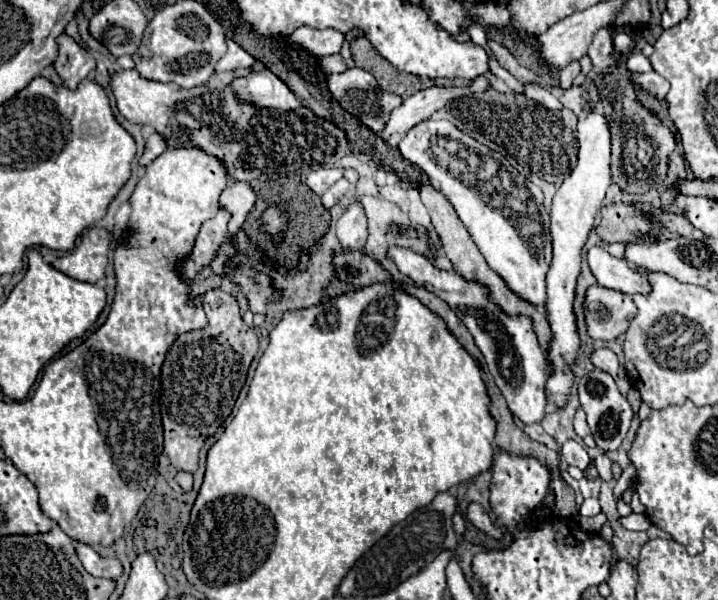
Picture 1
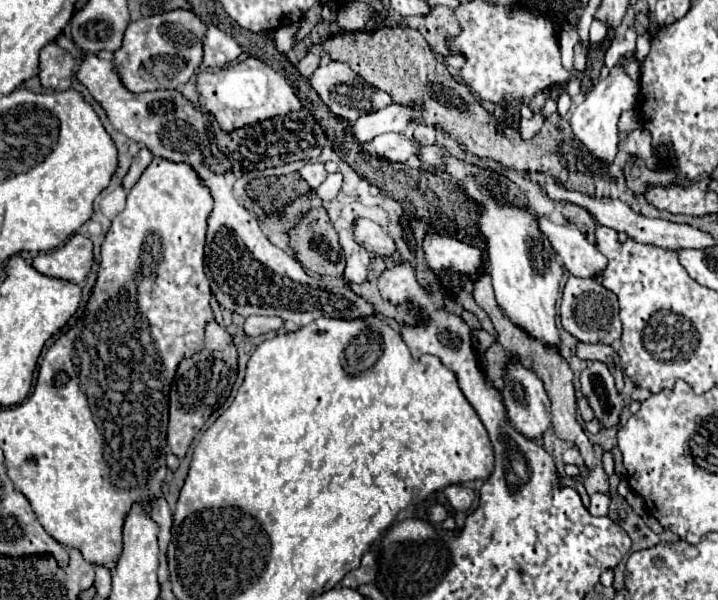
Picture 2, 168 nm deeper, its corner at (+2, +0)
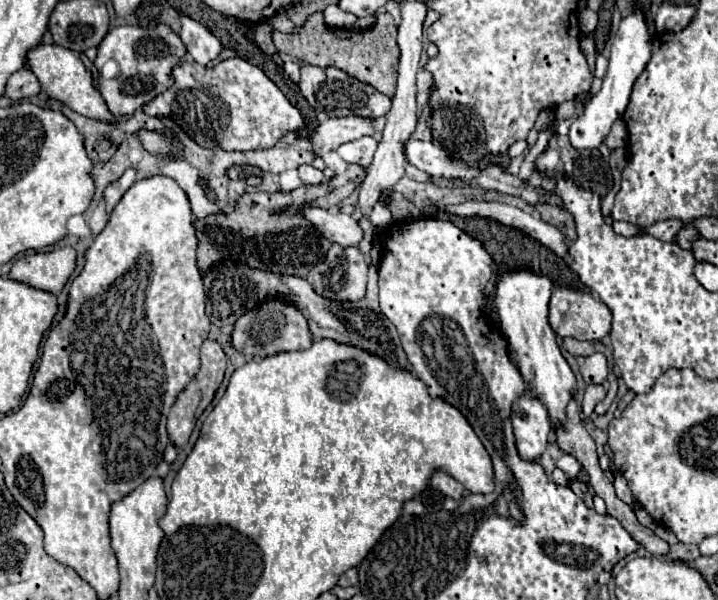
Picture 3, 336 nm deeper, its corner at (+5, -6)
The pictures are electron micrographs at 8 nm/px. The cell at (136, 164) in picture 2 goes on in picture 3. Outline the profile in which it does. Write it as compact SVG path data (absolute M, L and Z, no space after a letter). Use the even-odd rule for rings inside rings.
M125 171L117 181L109 183L103 191L103 201L105 201L105 211L111 213L113 207L119 203L119 199L125 195L125 191L133 185L135 181L135 171Z

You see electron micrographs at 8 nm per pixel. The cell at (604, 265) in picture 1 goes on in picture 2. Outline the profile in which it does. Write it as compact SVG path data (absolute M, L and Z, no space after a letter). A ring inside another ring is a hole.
M538 219L542 233L550 239L556 253L562 257L564 267L574 277L602 277L608 267L608 259L592 245L576 225L554 225L548 219Z

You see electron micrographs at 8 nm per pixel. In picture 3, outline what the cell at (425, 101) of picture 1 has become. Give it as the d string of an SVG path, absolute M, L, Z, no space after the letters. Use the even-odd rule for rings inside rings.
M325 117L317 123L313 133L309 135L309 143L315 155L325 155L327 151L335 151L339 143L347 143L363 135L381 135L383 123L385 123L385 117L379 117L379 119Z

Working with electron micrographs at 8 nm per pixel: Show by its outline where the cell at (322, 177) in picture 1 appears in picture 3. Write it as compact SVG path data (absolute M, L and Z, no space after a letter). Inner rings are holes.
M301 165L299 167L299 177L301 177L301 181L305 185L315 185L315 183L321 183L325 179L323 171L319 171L319 169L311 167L311 165Z

